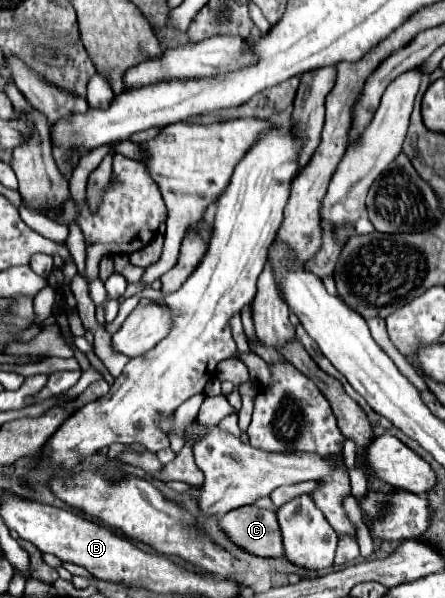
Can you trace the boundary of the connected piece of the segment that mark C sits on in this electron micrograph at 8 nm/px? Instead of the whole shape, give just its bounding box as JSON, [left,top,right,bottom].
[219,507,283,557]

